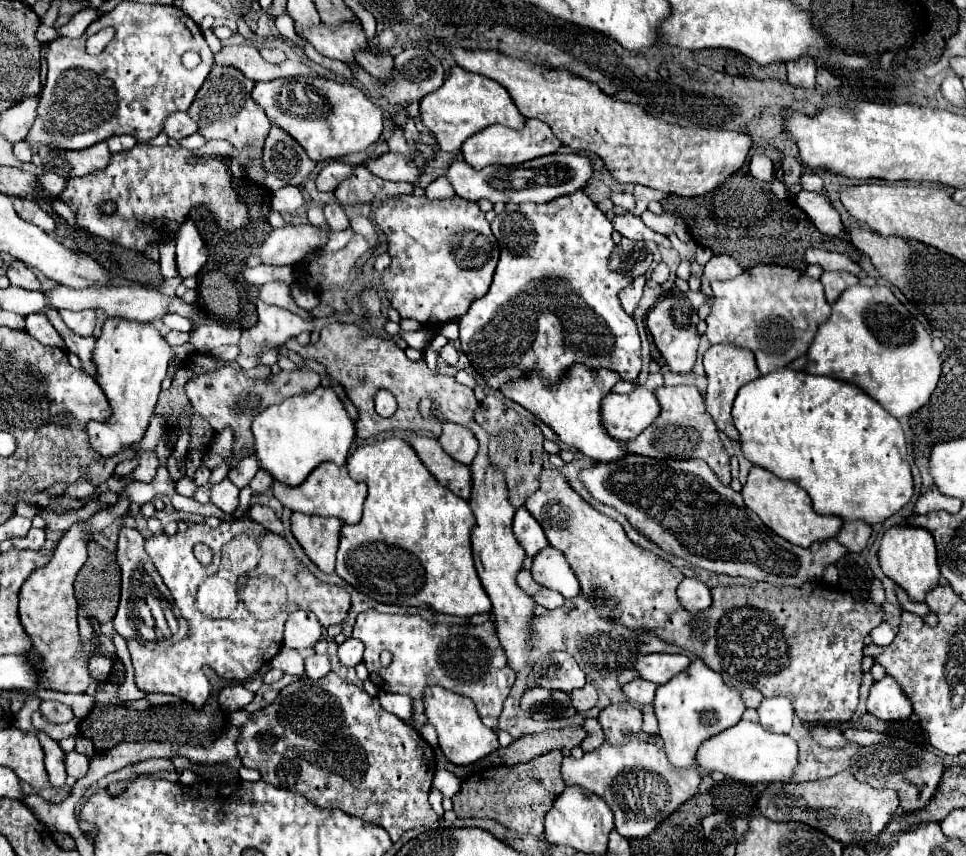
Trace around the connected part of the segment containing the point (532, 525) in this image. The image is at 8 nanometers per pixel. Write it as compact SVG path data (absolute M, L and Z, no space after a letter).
M519 508L515 512L513 534L519 540L519 544L525 548L529 558L535 558L541 550L545 550L549 546L539 522L535 522L535 518L531 518L531 514L527 514L527 510L523 510L523 508Z

